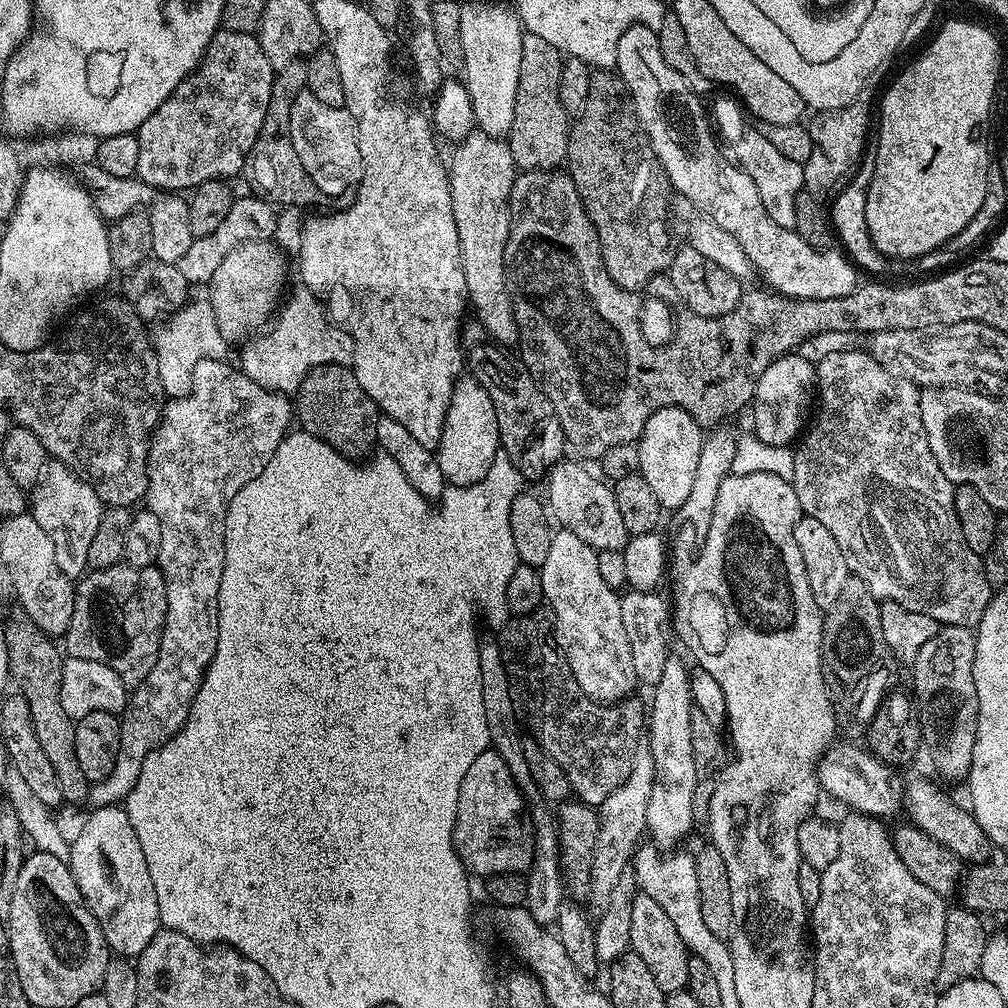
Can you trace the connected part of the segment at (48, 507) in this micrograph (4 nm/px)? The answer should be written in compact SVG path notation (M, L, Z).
M52 462L48 465L43 480L31 489L30 514L54 542L54 558L58 558L58 570L70 578L80 578L88 568L90 542L98 530L105 505L100 493L86 480L81 479L63 462Z

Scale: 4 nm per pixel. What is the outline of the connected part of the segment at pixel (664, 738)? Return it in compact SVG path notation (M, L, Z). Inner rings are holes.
M669 654L666 658L666 667L662 670L662 678L660 678L651 689L652 704L650 700L650 711L646 716L646 744L647 747L651 749L652 757L654 758L654 790L650 793L650 806L646 809L646 822L648 823L646 832L650 837L651 843L664 850L675 849L677 845L679 845L676 843L678 843L679 840L691 830L691 828L694 828L694 825L696 824L696 819L694 818L694 778L696 777L696 771L694 770L694 734L692 733L692 713L694 711L694 705L692 702L692 691L690 690L691 681L692 677L690 675L690 668L687 668L687 666L676 657L676 654Z

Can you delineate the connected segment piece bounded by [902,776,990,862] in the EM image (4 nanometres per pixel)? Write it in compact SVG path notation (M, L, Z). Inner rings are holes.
M916 776L909 784L905 783L902 788L902 808L905 813L908 811L907 819L914 827L920 828L922 834L934 838L934 842L942 842L942 846L946 846L946 850L953 852L959 860L984 862L989 859L990 841L982 826L978 826L967 807L959 808L951 804L934 781Z

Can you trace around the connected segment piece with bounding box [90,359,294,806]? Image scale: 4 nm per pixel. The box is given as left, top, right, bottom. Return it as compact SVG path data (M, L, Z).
M227 359L223 360L203 360L198 362L198 366L194 368L192 375L192 388L185 396L178 396L169 399L163 407L163 412L160 415L159 424L151 434L150 443L148 445L148 456L146 459L146 471L148 473L148 491L146 495L147 511L158 514L158 522L162 522L162 546L158 550L158 567L164 576L164 585L166 586L166 622L162 630L162 638L160 639L160 649L158 650L158 658L154 662L154 670L150 670L150 674L146 674L146 678L137 688L131 689L128 706L122 713L120 721L120 745L118 746L118 762L114 762L114 770L105 780L93 783L90 788L90 800L96 806L116 806L121 802L127 801L130 790L134 790L134 782L138 782L138 774L142 770L142 762L146 760L150 752L161 748L164 743L174 736L186 722L186 718L190 712L190 706L194 704L194 698L198 694L198 690L202 686L202 678L206 674L206 670L210 666L210 662L214 662L214 657L220 648L218 635L218 590L222 586L222 570L224 569L224 531L226 530L226 514L230 502L234 498L234 494L238 494L238 490L242 490L242 486L246 486L246 482L250 482L258 474L262 474L262 470L266 470L266 462L270 462L270 458L274 458L274 450L278 450L278 446L284 440L286 433L289 431L290 425L294 420L294 404L291 399L283 392L267 392L262 386L258 386L258 382L254 382L254 378L247 376L243 368L235 363L228 364Z

